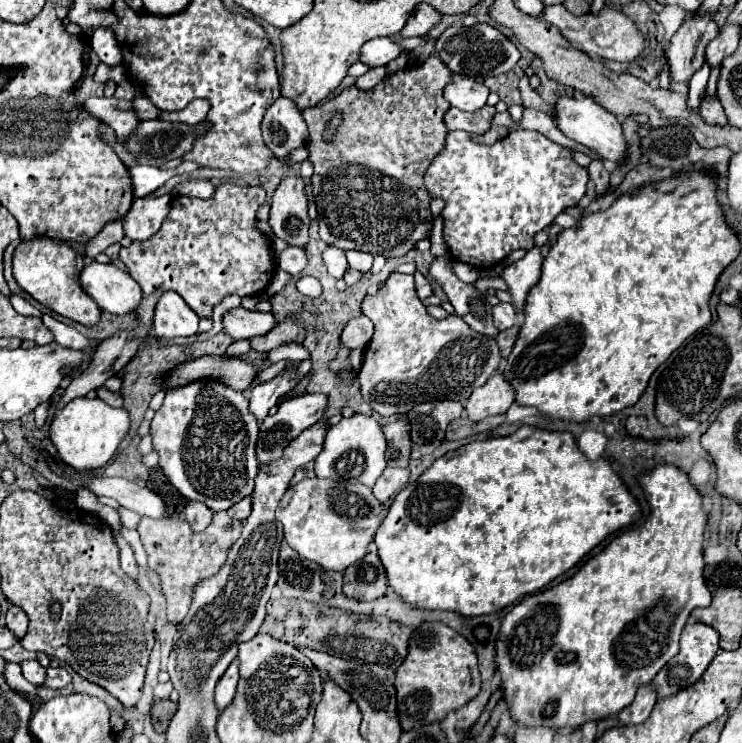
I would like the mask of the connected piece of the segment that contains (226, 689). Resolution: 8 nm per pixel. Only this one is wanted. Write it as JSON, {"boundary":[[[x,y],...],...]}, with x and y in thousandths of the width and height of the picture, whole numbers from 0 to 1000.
{"boundary":[[[315,887],[310,892],[310,898],[305,900],[305,906],[296,911],[296,917],[291,922],[291,949],[296,957],[313,946],[318,922],[321,922],[321,887]]]}

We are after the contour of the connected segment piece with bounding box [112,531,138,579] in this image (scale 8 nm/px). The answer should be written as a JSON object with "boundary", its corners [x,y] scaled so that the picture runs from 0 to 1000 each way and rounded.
{"boundary":[[[154,715],[151,720],[154,720],[156,734],[162,736],[162,755],[164,755],[164,766],[167,766],[178,779],[183,779],[183,777],[186,777],[186,763],[183,763],[183,752],[181,752],[181,742],[178,742],[178,736],[173,734],[173,728],[170,728],[159,715]]]}

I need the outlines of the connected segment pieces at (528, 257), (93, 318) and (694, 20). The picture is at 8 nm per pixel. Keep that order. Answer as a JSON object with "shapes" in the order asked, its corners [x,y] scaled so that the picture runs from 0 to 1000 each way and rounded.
{"shapes":[[[[717,332],[701,351],[685,357],[674,370],[685,381],[687,397],[698,413],[706,413],[714,386],[725,381],[728,359],[730,359],[728,332]]],[[[65,319],[30,324],[19,338],[19,373],[35,394],[84,427],[92,427],[111,437],[129,437],[135,429],[135,413],[108,386],[111,359],[113,346],[102,335]]],[[[927,20],[922,34],[903,52],[903,63],[898,69],[906,117],[925,114],[927,106],[933,106],[933,101],[949,87],[951,61],[968,47],[968,42],[970,39],[960,20]]]]}

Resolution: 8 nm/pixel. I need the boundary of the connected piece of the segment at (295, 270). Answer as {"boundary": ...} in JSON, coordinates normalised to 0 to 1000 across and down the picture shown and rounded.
{"boundary":[[[385,332],[375,346],[375,359],[391,370],[402,370],[412,359],[412,338],[404,332]]]}

